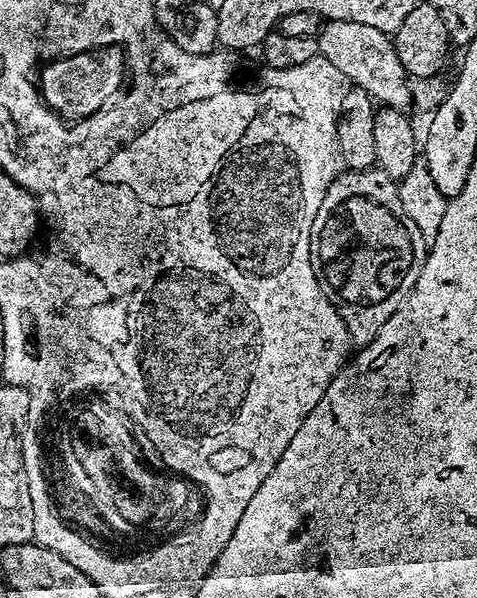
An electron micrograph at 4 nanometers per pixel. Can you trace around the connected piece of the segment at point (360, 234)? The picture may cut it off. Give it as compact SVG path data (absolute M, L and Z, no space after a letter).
M379 169L345 170L337 175L336 180L330 185L326 197L322 199L322 205L318 209L318 217L314 217L312 234L312 264L316 267L316 277L322 285L322 293L326 293L328 302L334 304L336 312L342 317L347 338L351 342L353 339L357 348L365 347L370 341L374 341L374 337L378 337L378 329L382 329L382 325L386 325L386 321L390 321L392 314L403 305L405 297L414 289L430 250L429 240L424 239L422 233L418 233L418 225L414 225L414 221L410 221L410 217L406 217L406 209L402 209L402 197L397 180L391 179L385 171Z

